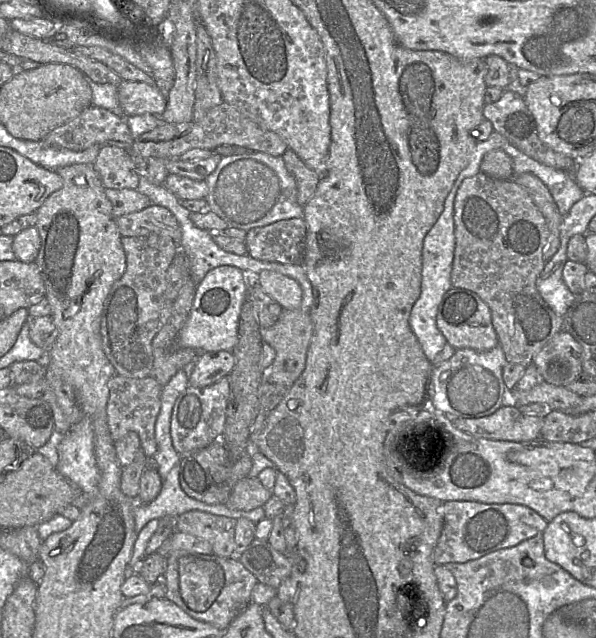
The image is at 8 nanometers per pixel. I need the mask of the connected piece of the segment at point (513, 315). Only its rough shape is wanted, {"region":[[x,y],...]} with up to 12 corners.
{"region":[[482,172],[454,200],[453,288],[490,308],[507,362],[560,331],[536,288],[546,220]]}

